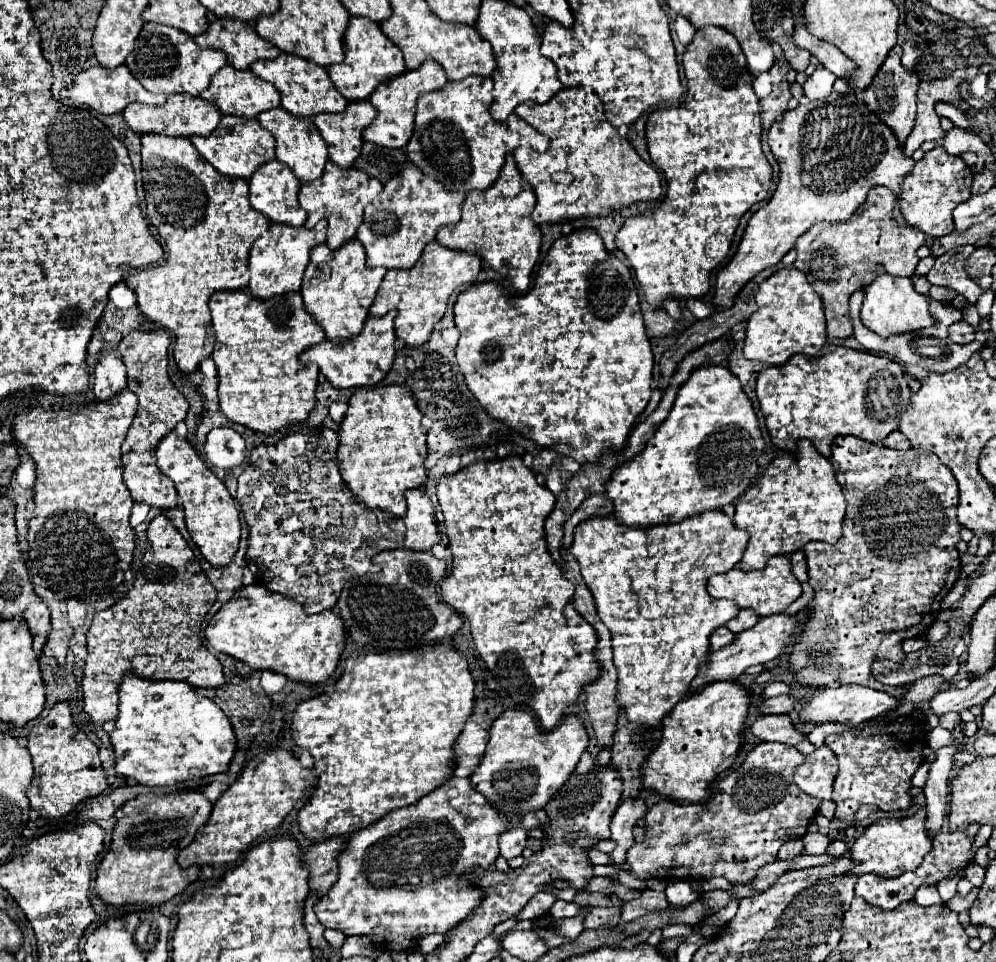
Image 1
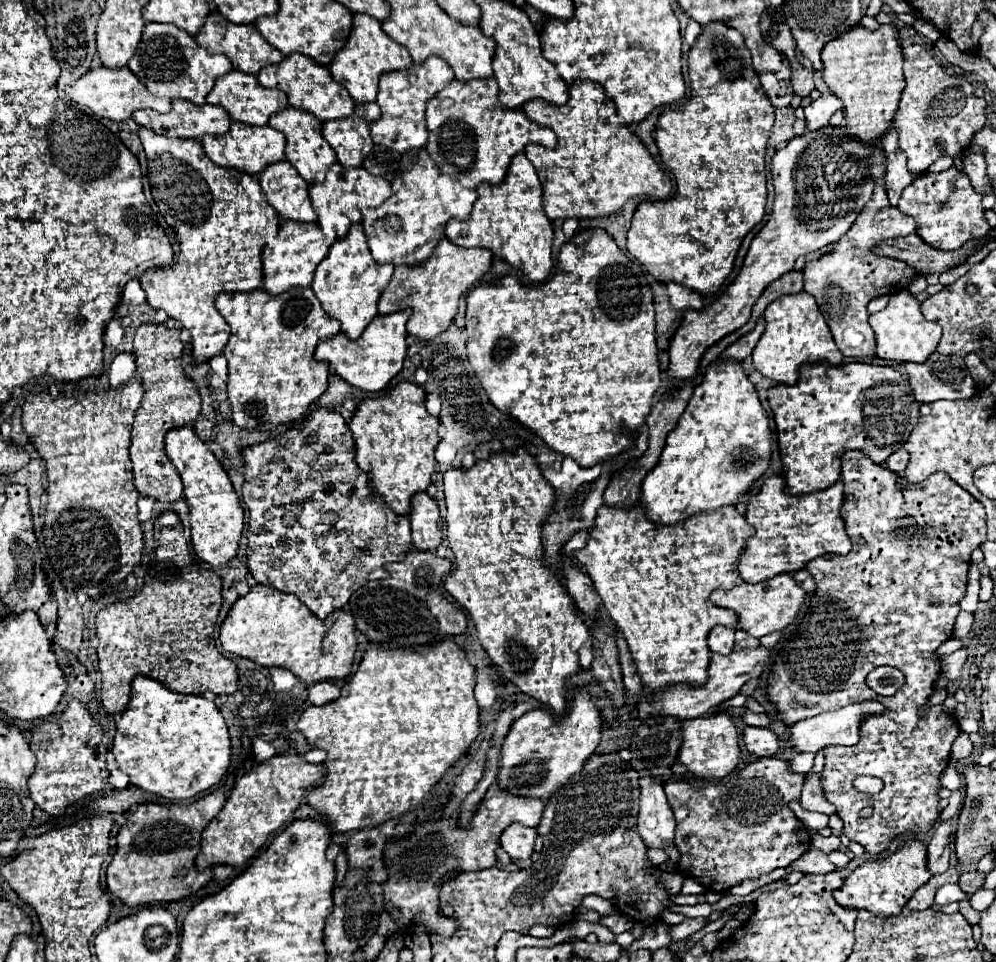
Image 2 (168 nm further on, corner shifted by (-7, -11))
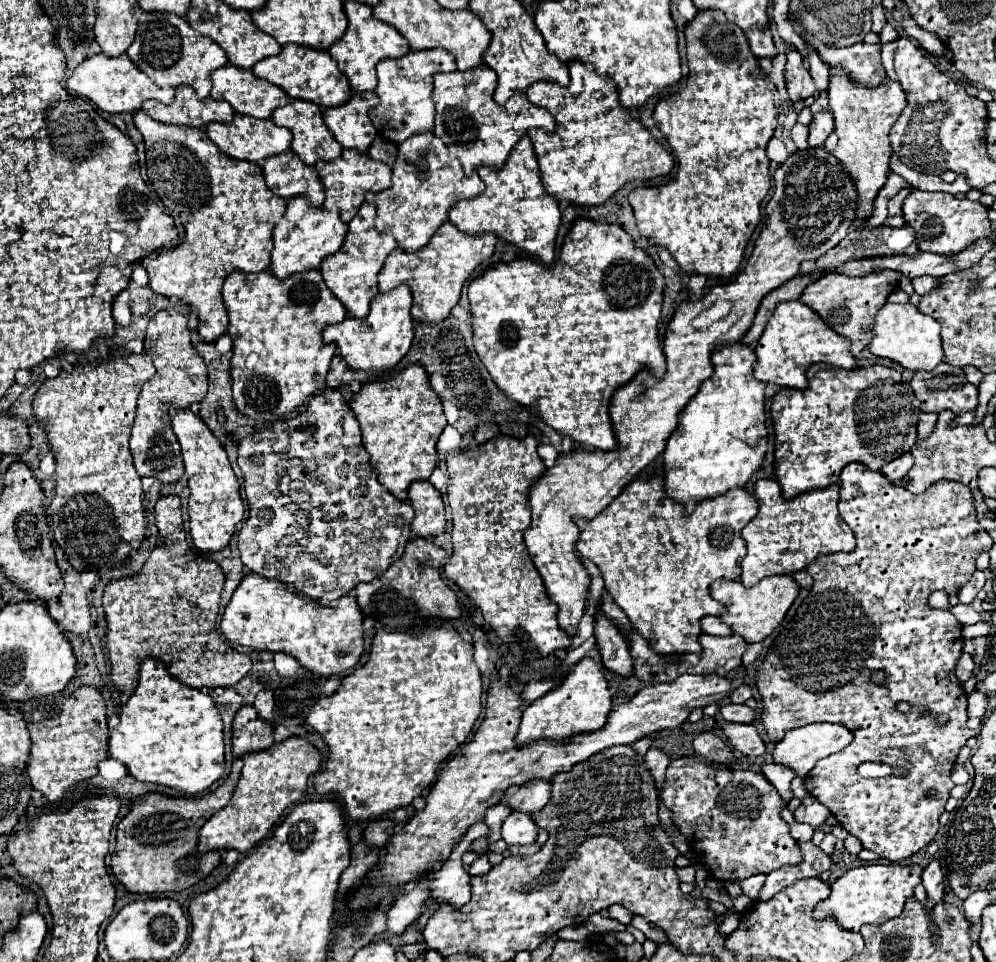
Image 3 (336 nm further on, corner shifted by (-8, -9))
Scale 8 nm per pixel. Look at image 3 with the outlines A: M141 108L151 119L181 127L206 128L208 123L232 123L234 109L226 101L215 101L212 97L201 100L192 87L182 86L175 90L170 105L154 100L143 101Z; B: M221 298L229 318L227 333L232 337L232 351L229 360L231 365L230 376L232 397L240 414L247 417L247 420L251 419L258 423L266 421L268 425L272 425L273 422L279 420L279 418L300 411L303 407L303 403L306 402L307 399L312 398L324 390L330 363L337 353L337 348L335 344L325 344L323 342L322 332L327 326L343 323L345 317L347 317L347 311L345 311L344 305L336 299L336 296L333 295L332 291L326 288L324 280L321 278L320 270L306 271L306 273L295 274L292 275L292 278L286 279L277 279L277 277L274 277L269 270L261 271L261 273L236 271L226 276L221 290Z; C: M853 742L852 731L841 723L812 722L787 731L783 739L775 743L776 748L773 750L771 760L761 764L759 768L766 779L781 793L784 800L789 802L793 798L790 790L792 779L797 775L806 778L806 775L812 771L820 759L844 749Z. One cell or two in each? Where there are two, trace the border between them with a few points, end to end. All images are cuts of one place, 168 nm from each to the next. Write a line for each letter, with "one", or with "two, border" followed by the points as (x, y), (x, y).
A: one
B: one
C: two, border (770, 760), (789, 766), (797, 774)

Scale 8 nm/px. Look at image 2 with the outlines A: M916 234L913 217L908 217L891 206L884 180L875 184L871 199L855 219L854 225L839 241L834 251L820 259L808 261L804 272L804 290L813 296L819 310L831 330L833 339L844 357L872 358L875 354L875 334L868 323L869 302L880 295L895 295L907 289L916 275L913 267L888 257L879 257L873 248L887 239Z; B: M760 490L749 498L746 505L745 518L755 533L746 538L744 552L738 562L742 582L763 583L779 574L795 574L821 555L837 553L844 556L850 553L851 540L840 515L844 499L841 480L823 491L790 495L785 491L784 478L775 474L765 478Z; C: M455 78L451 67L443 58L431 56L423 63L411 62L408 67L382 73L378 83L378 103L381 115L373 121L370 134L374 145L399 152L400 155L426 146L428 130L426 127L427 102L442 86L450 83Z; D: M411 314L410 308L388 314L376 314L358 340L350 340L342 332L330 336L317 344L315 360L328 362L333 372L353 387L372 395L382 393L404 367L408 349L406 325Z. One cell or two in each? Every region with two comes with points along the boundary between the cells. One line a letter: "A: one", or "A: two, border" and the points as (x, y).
A: one
B: one
C: one
D: one

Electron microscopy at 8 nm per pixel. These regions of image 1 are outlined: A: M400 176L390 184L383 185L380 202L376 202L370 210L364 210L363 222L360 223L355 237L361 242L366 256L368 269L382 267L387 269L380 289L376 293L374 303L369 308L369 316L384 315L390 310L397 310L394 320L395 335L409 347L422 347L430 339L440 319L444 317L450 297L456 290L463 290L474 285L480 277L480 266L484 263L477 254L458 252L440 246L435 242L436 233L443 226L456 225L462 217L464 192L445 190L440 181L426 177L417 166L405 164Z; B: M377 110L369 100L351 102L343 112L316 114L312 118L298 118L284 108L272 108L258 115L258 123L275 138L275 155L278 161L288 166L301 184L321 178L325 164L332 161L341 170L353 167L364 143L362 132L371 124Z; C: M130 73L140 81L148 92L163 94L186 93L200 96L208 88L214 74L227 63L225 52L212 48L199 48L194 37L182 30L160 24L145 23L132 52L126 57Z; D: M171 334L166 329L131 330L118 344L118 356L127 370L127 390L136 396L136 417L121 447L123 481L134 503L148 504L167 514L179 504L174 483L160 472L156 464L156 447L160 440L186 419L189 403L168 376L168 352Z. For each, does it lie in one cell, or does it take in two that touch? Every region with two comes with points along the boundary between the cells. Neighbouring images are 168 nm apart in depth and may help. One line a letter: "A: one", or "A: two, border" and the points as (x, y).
A: two, border (434, 241), (430, 241), (423, 248), (415, 263), (409, 268), (387, 270)
B: two, border (312, 118), (315, 128), (325, 143), (329, 160)
C: one
D: one

